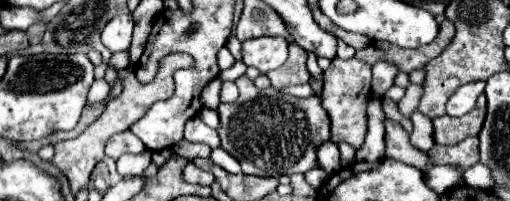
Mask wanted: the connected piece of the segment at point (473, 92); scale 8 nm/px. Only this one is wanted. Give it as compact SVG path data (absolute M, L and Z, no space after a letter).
M484 81L468 82L466 86L460 86L452 98L446 104L446 114L450 116L464 116L470 112L476 104L476 98L484 92L486 83Z

